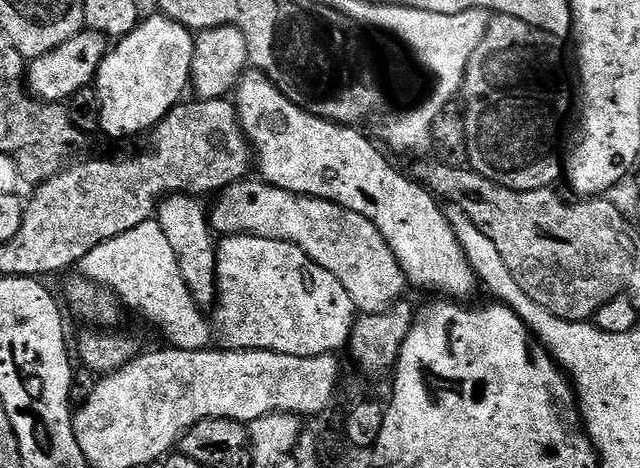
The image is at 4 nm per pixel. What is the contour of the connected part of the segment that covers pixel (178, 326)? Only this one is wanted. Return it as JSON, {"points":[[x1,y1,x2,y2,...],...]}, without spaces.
{"points":[[156,219,142,222,120,237,102,242,81,259,78,269,83,278,107,287,128,309,140,311,150,318,162,329,175,350,201,351,211,346,212,327,184,284,172,245]]}

